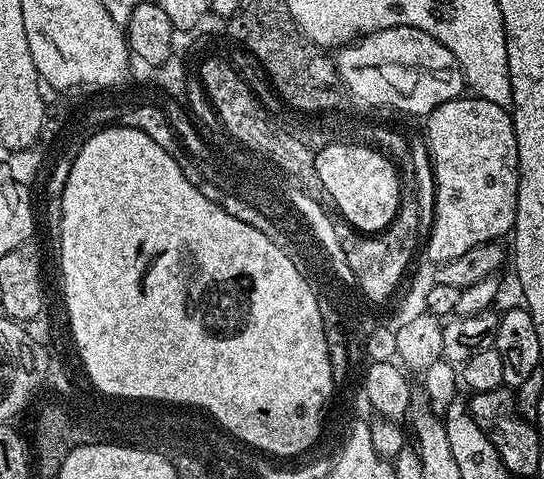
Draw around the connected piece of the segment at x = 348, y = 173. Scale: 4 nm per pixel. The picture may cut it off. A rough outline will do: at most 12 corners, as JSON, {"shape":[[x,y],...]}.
{"shape":[[333,145],[316,169],[348,227],[393,221],[401,184],[388,156]]}

